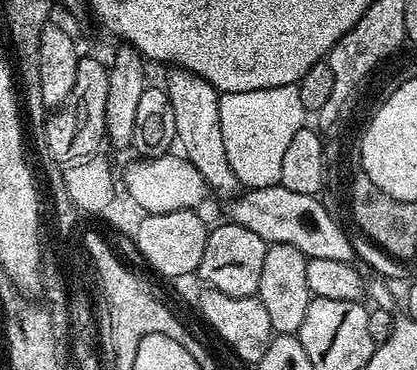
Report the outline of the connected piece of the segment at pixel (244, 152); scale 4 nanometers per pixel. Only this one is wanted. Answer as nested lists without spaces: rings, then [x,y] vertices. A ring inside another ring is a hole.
[[[296,84],[271,87],[270,89],[254,89],[246,93],[223,92],[220,96],[220,120],[222,121],[222,141],[226,141],[226,157],[230,161],[230,169],[240,178],[245,188],[274,187],[280,182],[282,173],[282,157],[293,140],[294,133],[306,125],[306,112],[302,105],[302,97],[298,97]]]

